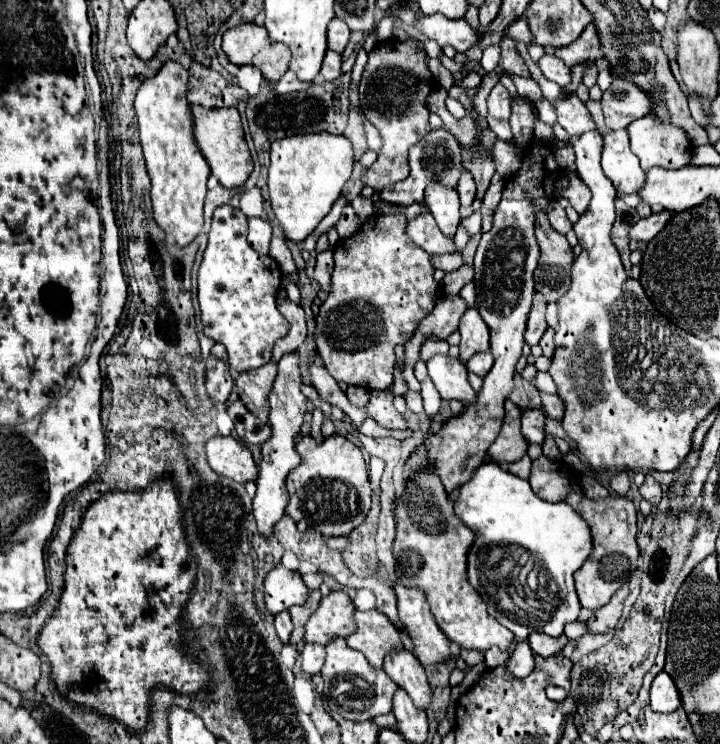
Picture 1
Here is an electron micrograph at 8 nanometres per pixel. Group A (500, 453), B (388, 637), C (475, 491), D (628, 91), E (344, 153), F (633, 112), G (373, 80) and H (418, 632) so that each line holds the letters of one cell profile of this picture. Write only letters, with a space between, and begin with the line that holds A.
A
B
C
D F
E
G
H

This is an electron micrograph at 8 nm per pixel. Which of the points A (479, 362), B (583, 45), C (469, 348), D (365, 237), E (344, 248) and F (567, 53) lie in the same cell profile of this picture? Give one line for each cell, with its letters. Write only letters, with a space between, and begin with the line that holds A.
A
B F
C
D E

